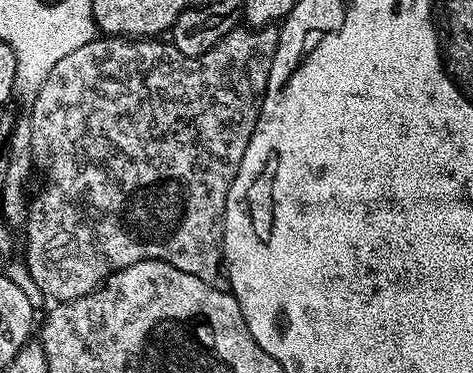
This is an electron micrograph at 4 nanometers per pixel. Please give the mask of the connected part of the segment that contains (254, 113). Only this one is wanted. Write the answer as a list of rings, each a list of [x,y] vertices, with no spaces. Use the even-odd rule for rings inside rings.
[[[240,26],[234,28],[232,32],[225,34],[225,38],[221,38],[221,42],[217,42],[217,46],[213,46],[209,51],[200,56],[186,56],[185,54],[181,54],[181,50],[177,50],[174,44],[170,42],[162,44],[163,42],[159,38],[124,38],[122,36],[108,35],[90,40],[89,42],[85,42],[85,46],[79,47],[78,50],[73,50],[73,54],[65,54],[65,58],[61,58],[61,62],[57,62],[57,66],[53,66],[53,70],[49,70],[49,78],[45,78],[45,82],[41,85],[39,91],[34,93],[32,100],[35,101],[31,104],[31,117],[29,117],[31,125],[31,154],[37,161],[38,167],[40,164],[47,171],[47,181],[44,182],[43,189],[36,194],[35,201],[34,198],[30,201],[27,209],[27,226],[25,229],[25,235],[27,235],[27,272],[31,275],[32,282],[39,287],[40,294],[48,296],[51,302],[81,298],[85,294],[94,292],[114,272],[120,272],[125,266],[133,266],[133,262],[141,262],[142,260],[169,262],[173,266],[185,270],[185,274],[193,274],[205,282],[209,282],[209,286],[221,289],[228,287],[223,266],[223,215],[225,214],[227,195],[231,189],[231,183],[241,166],[241,158],[245,158],[245,150],[249,146],[249,142],[253,138],[253,130],[257,126],[257,118],[259,117],[259,111],[263,105],[265,90],[269,82],[269,70],[273,66],[273,58],[277,54],[279,28],[275,26]]]

